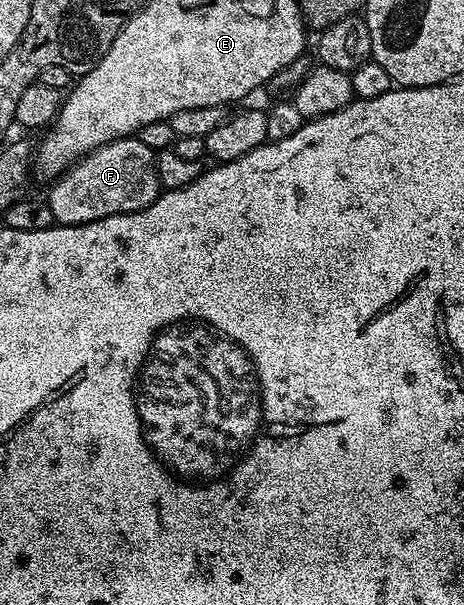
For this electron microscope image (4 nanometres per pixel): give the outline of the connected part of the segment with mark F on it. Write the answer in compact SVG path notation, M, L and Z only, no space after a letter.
M124 138L102 144L96 152L84 156L50 185L45 193L56 225L88 224L113 214L145 210L161 195L155 158L157 152L138 138Z

